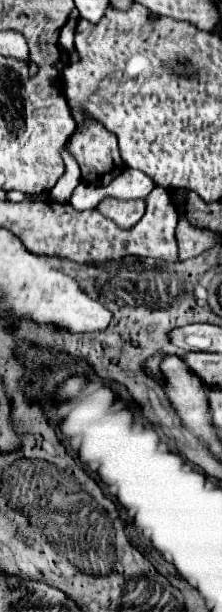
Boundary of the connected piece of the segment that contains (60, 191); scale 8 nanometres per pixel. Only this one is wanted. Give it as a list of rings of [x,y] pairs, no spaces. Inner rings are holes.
[[[67,145],[61,147],[61,159],[65,163],[65,173],[59,177],[57,185],[49,191],[49,199],[57,201],[57,203],[67,203],[73,189],[81,183],[81,171],[79,171],[79,165]]]

